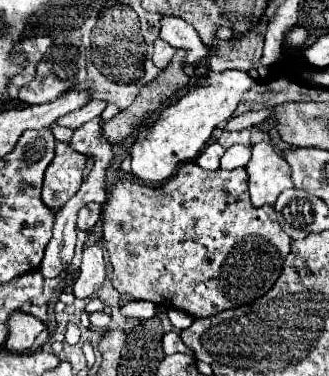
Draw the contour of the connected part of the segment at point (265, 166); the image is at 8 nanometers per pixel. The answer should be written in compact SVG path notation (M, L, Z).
M268 143L252 147L246 171L250 175L250 197L256 207L272 205L284 189L294 187L290 179L290 165Z

